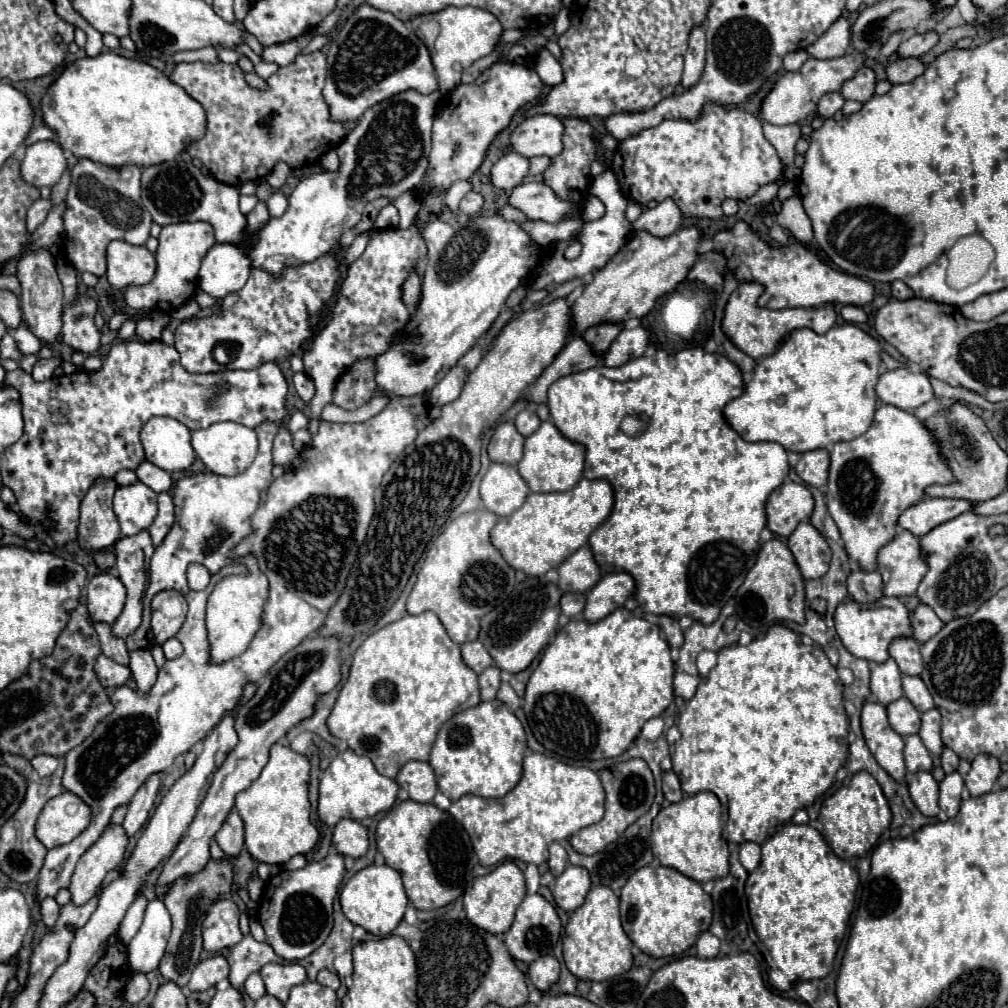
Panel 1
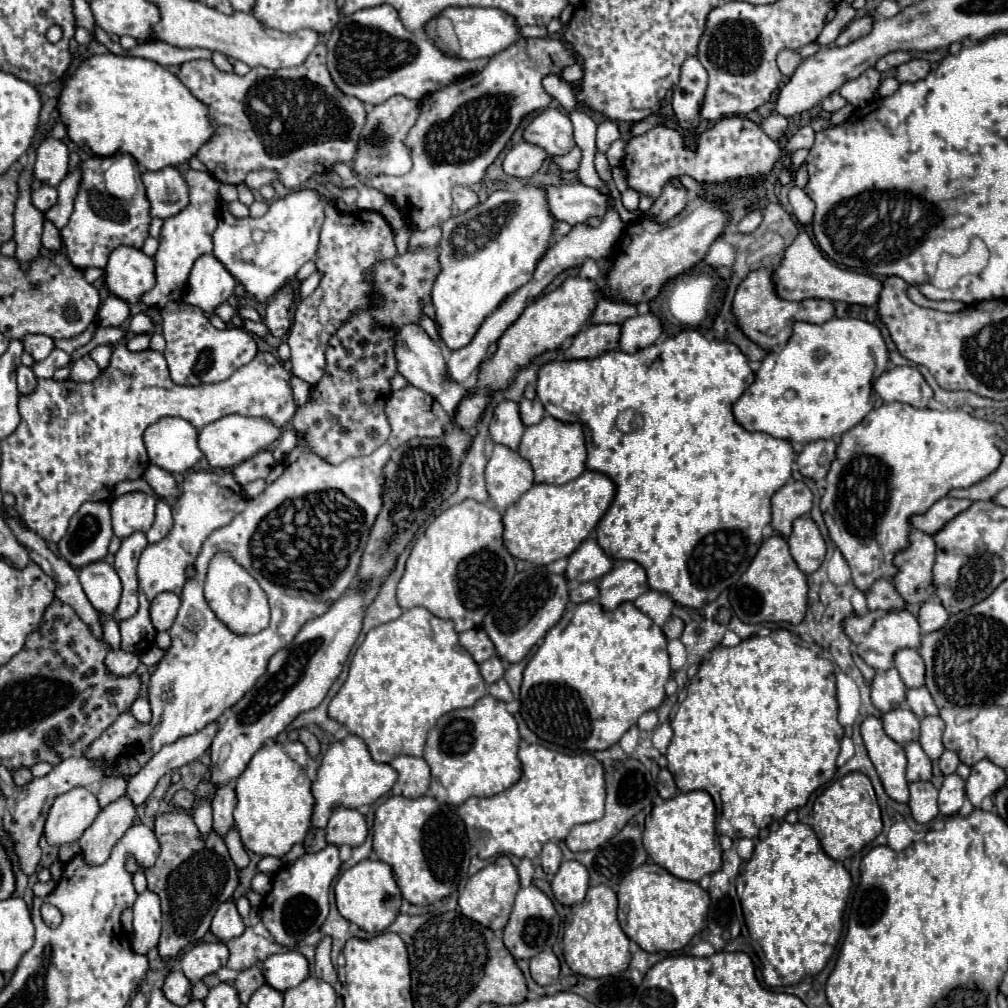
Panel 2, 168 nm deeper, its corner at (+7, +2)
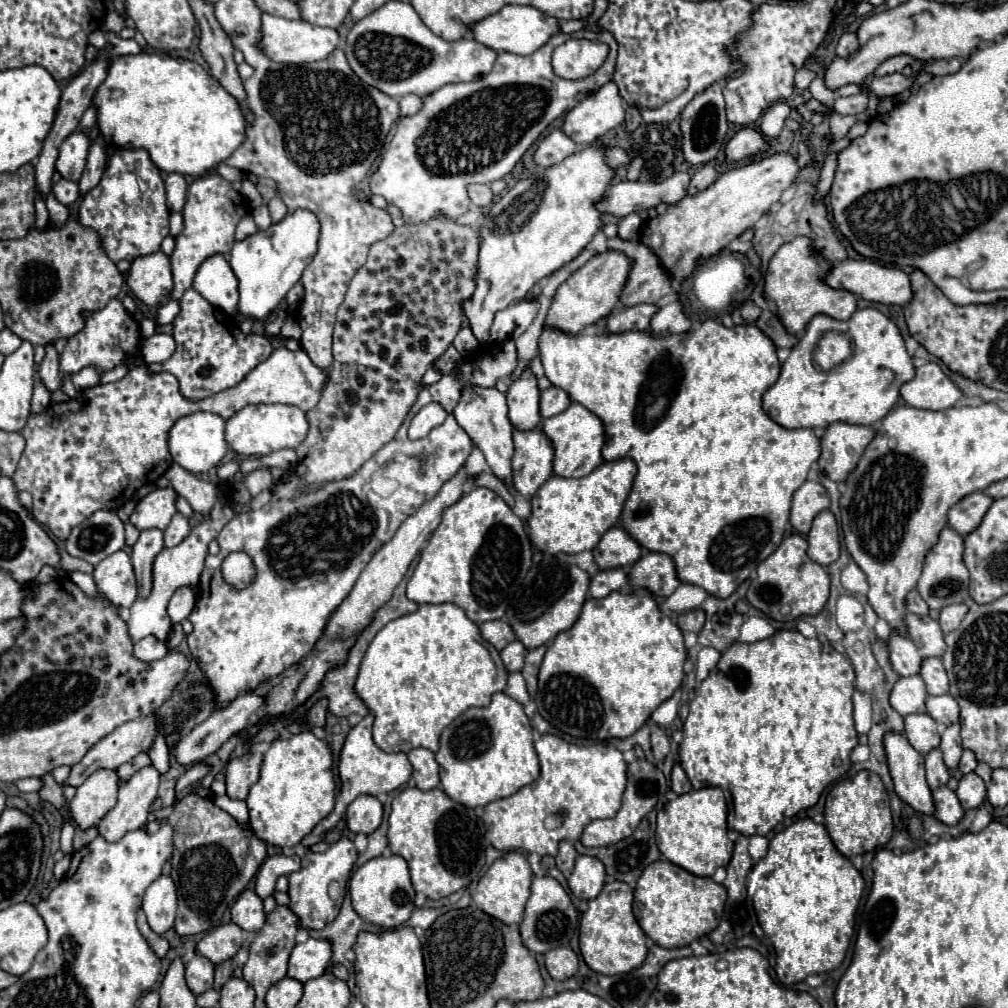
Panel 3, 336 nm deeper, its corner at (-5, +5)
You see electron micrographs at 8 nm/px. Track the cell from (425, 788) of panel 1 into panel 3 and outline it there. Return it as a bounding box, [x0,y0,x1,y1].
[408,749,440,791]

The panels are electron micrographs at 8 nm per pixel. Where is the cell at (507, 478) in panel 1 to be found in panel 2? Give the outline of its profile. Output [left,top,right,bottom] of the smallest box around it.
[486,444,534,510]

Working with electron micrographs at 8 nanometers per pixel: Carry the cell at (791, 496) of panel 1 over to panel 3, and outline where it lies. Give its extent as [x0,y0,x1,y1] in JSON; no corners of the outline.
[790,481,830,535]

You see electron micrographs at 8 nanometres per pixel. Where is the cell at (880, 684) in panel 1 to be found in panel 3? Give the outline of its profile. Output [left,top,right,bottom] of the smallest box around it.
[890,675,926,717]

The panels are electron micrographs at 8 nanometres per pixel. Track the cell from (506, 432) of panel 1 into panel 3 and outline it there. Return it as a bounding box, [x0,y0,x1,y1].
[508,369,540,431]

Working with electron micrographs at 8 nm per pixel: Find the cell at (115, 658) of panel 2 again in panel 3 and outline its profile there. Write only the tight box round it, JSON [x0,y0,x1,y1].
[134,637,168,663]

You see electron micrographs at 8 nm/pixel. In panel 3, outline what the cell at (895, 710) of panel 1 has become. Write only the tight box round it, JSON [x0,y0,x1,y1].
[904,713,940,755]

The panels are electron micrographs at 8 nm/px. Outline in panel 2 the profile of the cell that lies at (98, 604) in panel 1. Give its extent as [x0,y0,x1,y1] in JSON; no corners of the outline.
[78,562,122,614]

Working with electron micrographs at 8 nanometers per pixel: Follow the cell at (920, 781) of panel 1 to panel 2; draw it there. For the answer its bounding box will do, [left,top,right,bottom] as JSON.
[910,782,938,824]

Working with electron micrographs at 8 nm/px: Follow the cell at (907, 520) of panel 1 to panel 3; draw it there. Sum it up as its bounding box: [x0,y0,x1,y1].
[948,491,994,535]

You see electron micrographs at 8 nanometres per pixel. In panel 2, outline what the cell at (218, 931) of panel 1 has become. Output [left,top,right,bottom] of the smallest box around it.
[210,900,246,942]

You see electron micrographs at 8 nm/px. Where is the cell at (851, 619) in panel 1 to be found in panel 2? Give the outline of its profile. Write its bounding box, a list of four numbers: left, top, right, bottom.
[856,610,922,672]

